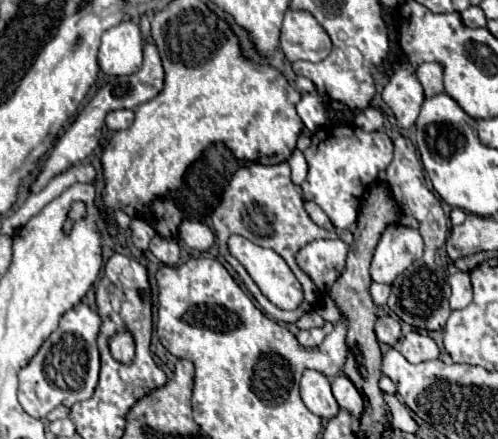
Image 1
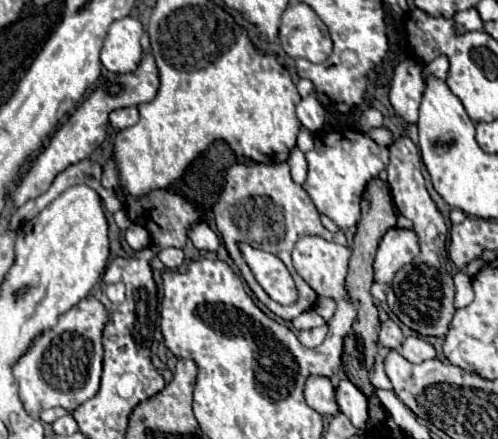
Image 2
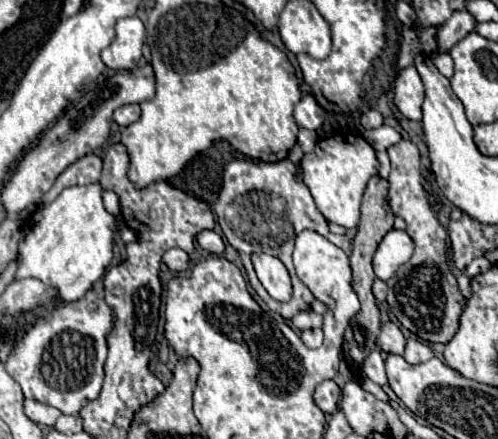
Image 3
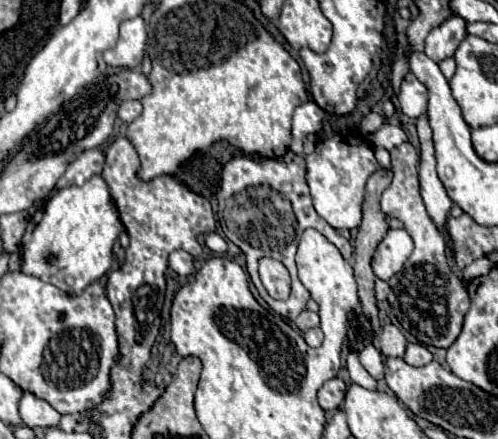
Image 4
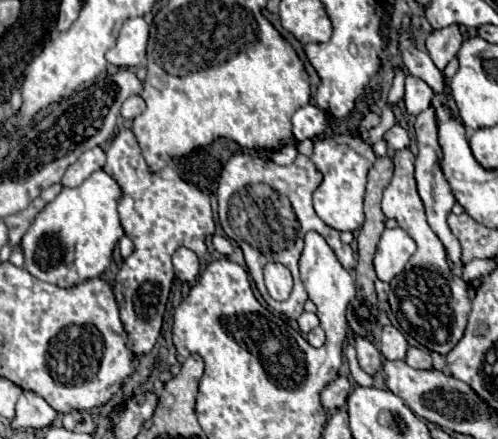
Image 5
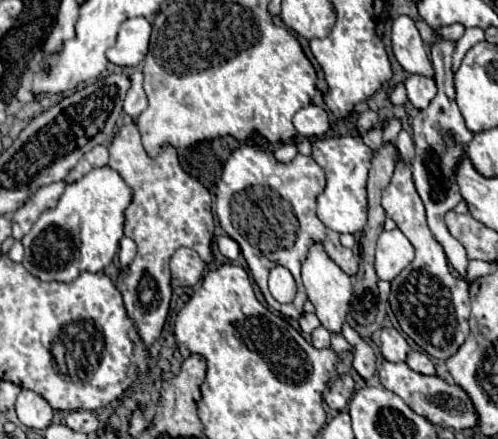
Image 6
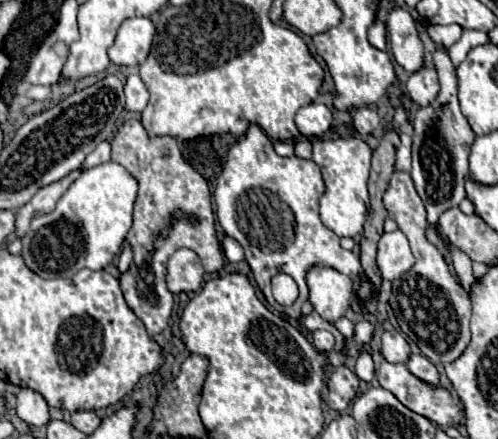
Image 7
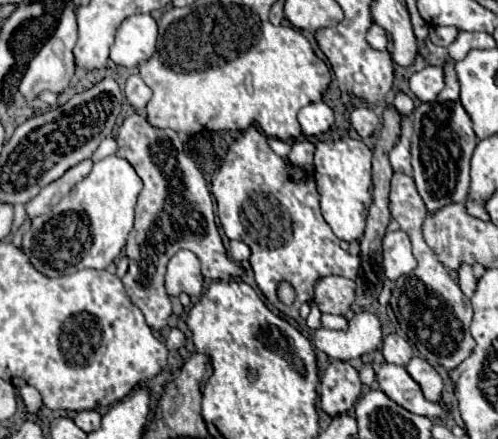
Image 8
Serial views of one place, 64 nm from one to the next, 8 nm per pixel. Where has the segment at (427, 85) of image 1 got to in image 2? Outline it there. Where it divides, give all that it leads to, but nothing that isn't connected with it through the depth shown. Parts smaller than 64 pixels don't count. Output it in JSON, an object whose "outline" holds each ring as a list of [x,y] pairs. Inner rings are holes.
{"outline":[[[440,56],[440,58],[424,64],[422,66],[422,76],[424,76],[424,80],[430,78],[430,76],[436,76],[436,78],[444,80],[448,76],[448,60],[444,56]]]}

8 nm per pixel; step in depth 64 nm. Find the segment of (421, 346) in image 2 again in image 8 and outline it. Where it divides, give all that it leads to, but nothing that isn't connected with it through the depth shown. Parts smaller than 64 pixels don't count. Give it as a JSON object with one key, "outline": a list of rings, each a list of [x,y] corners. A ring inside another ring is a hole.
{"outline":[[[412,358],[406,366],[408,374],[420,384],[420,388],[424,390],[424,396],[432,402],[440,400],[442,394],[442,378],[440,374],[422,358]]]}

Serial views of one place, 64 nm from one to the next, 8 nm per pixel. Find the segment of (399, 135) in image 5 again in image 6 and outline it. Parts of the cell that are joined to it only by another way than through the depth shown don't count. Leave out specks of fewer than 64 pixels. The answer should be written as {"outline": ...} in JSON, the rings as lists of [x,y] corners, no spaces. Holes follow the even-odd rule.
{"outline":[[[400,130],[400,134],[394,140],[394,146],[398,150],[398,156],[404,158],[406,162],[410,162],[414,158],[414,144],[412,144],[412,138],[406,130]]]}

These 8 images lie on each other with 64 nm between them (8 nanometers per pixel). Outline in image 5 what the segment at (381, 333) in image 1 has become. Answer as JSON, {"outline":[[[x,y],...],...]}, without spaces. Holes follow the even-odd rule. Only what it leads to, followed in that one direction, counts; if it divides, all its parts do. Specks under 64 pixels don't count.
{"outline":[[[390,324],[390,326],[382,328],[380,350],[388,360],[404,360],[406,350],[408,350],[408,342],[402,336],[402,332]]]}

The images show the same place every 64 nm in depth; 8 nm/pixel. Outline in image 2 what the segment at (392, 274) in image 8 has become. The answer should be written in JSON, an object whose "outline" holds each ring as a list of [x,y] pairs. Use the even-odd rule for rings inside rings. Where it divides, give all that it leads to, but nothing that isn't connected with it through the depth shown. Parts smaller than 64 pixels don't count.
{"outline":[[[390,228],[376,252],[374,260],[374,280],[376,282],[392,282],[396,272],[410,264],[420,254],[418,236],[414,230]]]}

